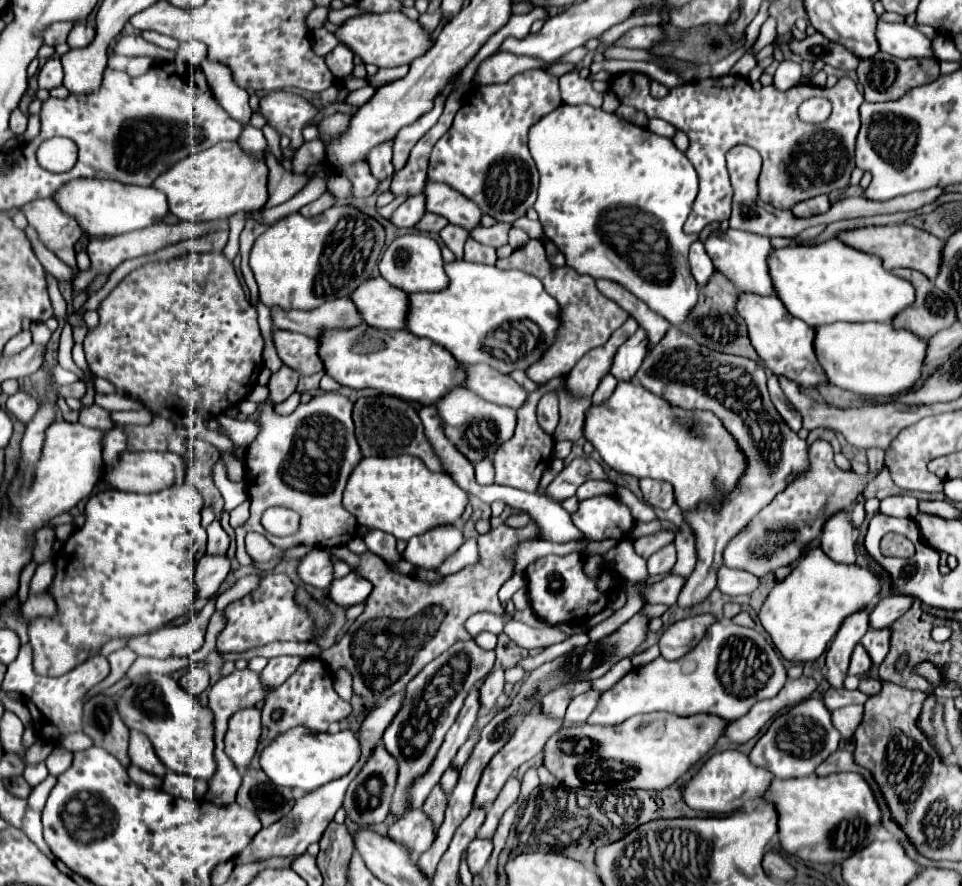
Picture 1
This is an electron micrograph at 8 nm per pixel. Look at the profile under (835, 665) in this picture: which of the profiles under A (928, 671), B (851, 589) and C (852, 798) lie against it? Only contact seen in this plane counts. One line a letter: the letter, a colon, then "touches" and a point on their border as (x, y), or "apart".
A: apart
B: touches (841, 623)
C: apart

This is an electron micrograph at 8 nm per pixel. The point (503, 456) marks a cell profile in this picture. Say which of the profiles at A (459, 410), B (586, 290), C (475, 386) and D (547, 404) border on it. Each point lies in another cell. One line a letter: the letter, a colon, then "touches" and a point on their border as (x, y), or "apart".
A: touches (510, 437)
B: touches (551, 379)
C: touches (523, 402)
D: touches (536, 413)

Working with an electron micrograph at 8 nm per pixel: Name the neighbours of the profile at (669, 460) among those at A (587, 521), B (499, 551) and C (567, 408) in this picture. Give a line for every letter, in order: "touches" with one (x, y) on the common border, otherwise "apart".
A: apart
B: apart
C: touches (583, 419)

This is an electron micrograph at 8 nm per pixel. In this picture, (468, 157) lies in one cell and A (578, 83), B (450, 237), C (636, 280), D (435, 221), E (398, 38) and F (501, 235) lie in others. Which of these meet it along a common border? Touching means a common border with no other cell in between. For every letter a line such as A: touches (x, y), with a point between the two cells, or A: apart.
A: touches (558, 91)
B: apart
C: touches (531, 154)
D: apart
E: apart
F: touches (505, 222)

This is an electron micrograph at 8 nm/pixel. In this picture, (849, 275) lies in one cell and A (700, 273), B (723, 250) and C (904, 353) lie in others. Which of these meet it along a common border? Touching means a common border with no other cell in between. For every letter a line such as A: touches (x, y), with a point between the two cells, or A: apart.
A: apart
B: touches (769, 272)
C: touches (852, 322)

